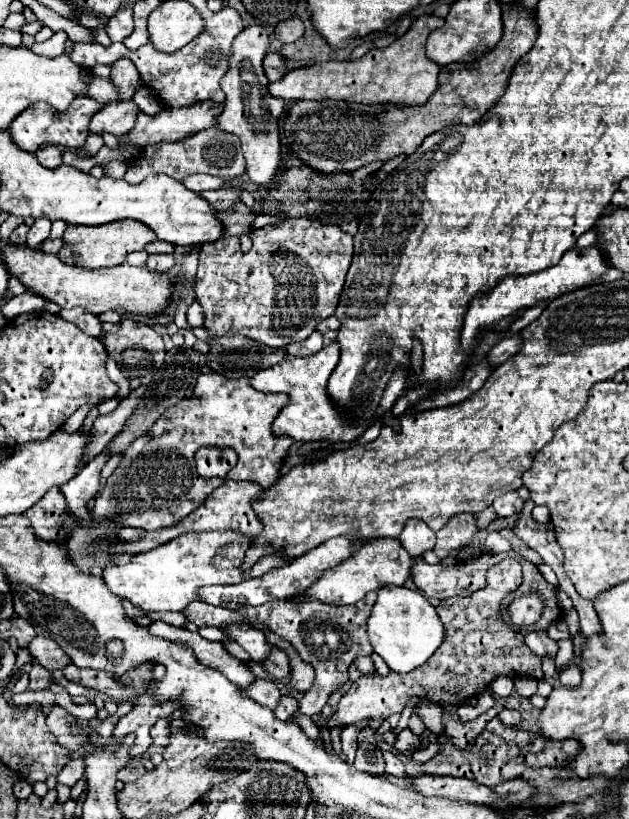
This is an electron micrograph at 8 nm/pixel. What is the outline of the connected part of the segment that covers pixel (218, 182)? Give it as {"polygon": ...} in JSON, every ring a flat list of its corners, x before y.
{"polygon":[[190,175,182,183,196,193,206,191,206,189,222,189,228,185,228,181,222,181,220,177,210,177,210,175]]}

